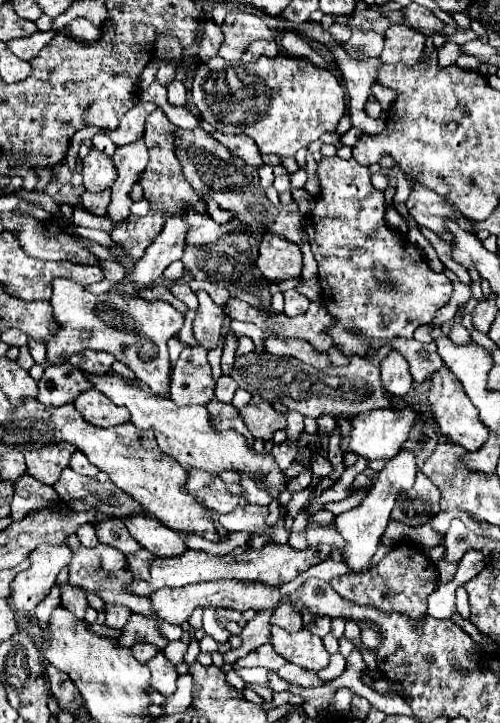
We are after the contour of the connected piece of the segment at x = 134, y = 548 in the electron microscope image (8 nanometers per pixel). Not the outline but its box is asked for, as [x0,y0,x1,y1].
[94,520,142,554]

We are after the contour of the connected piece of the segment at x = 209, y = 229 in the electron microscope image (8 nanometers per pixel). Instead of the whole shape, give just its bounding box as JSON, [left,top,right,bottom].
[182,212,242,248]

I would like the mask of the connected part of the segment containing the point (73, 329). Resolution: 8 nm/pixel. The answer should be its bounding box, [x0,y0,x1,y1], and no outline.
[48,280,184,396]

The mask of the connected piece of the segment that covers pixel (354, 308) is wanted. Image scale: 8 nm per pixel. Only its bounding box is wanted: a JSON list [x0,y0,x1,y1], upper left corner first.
[306,156,452,358]

